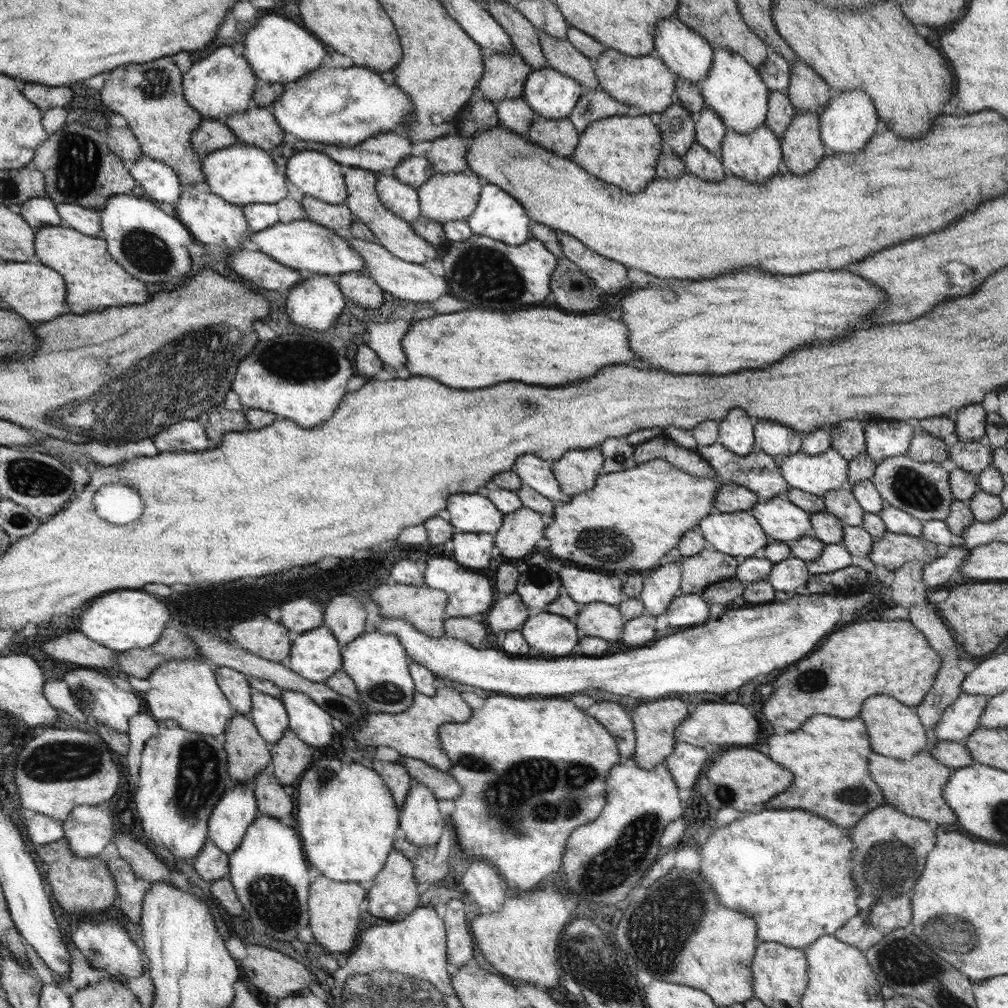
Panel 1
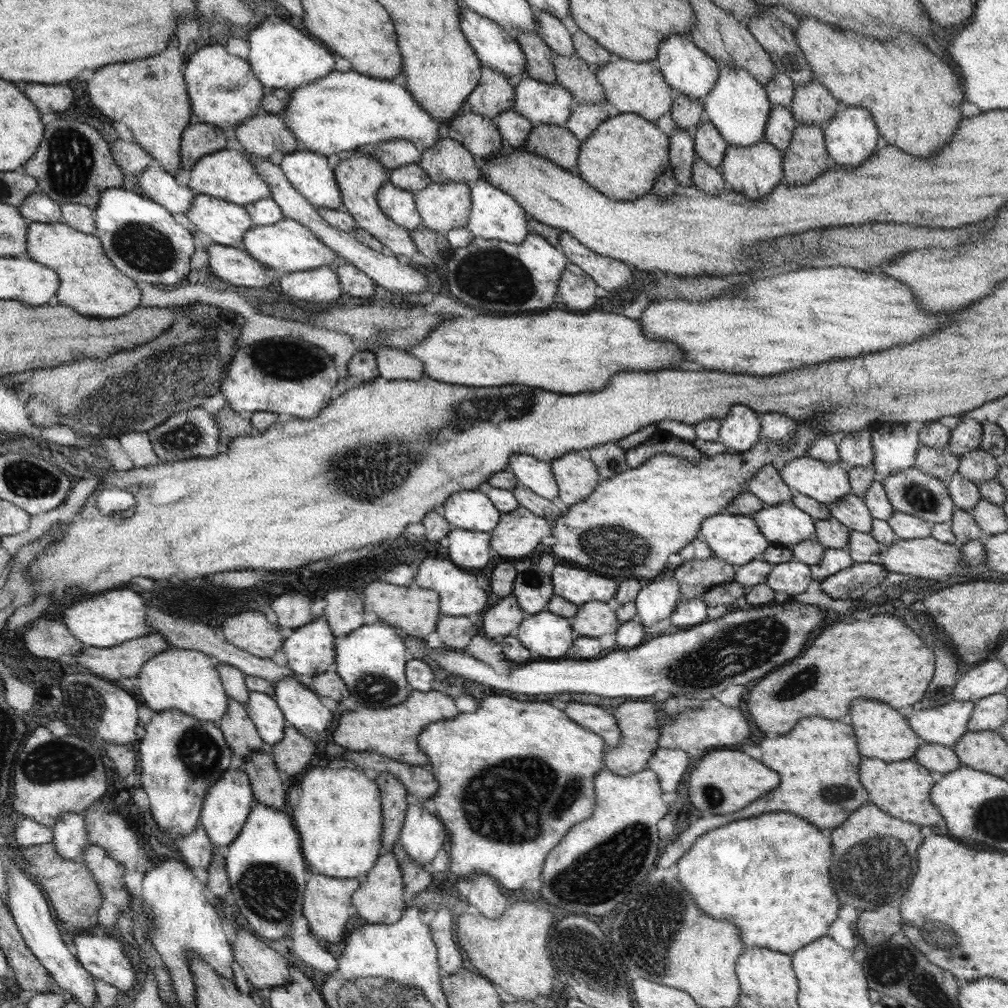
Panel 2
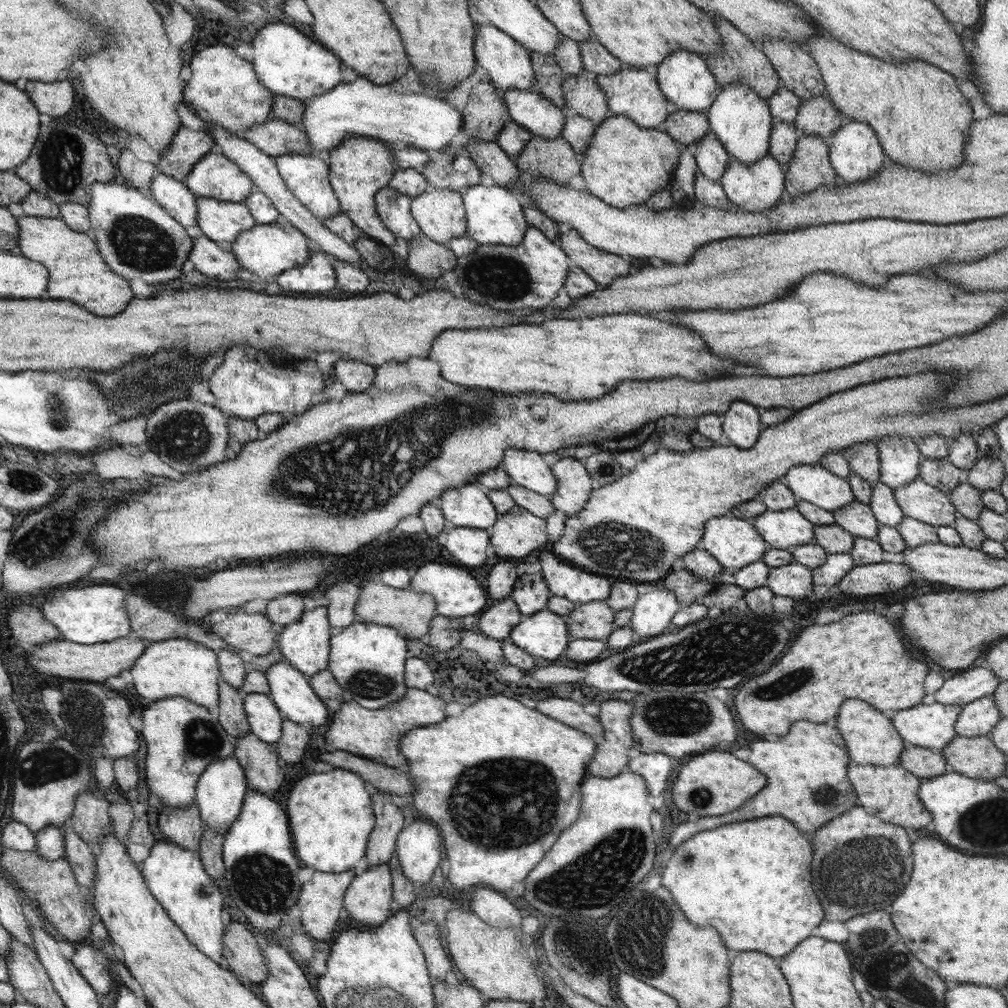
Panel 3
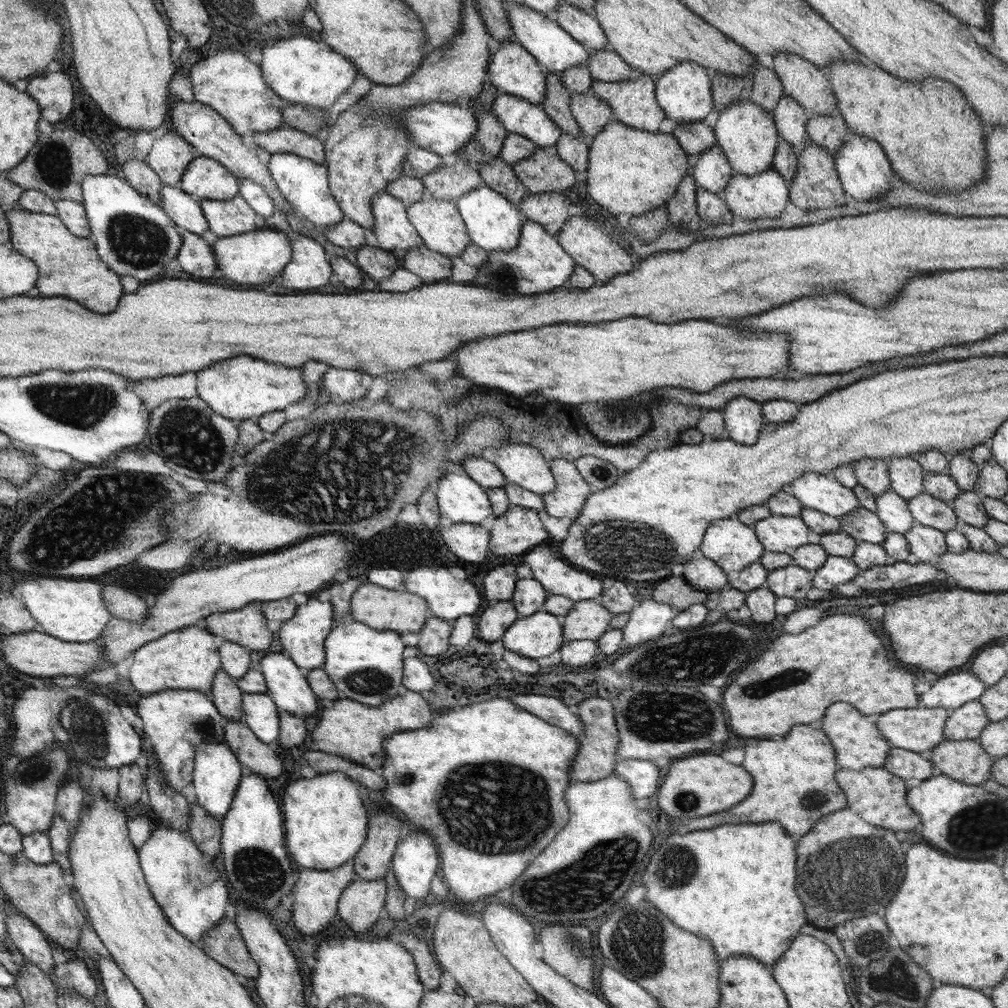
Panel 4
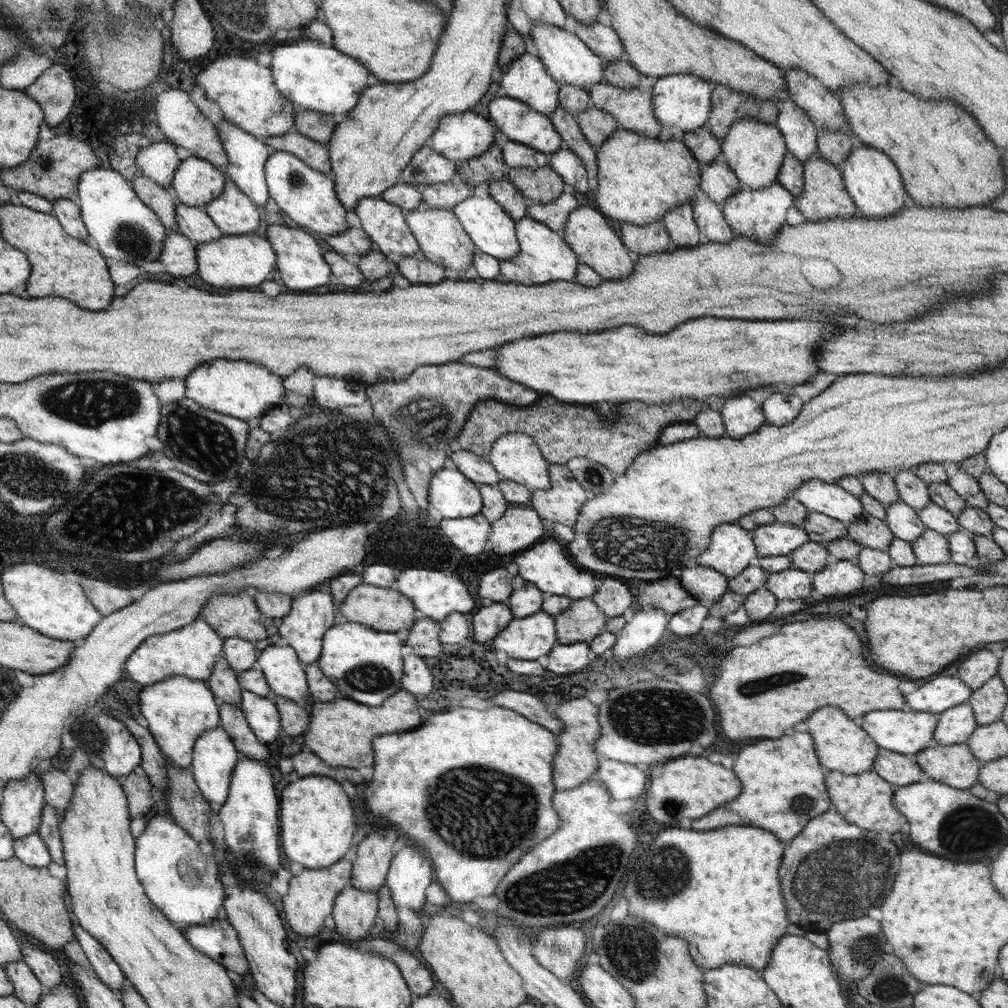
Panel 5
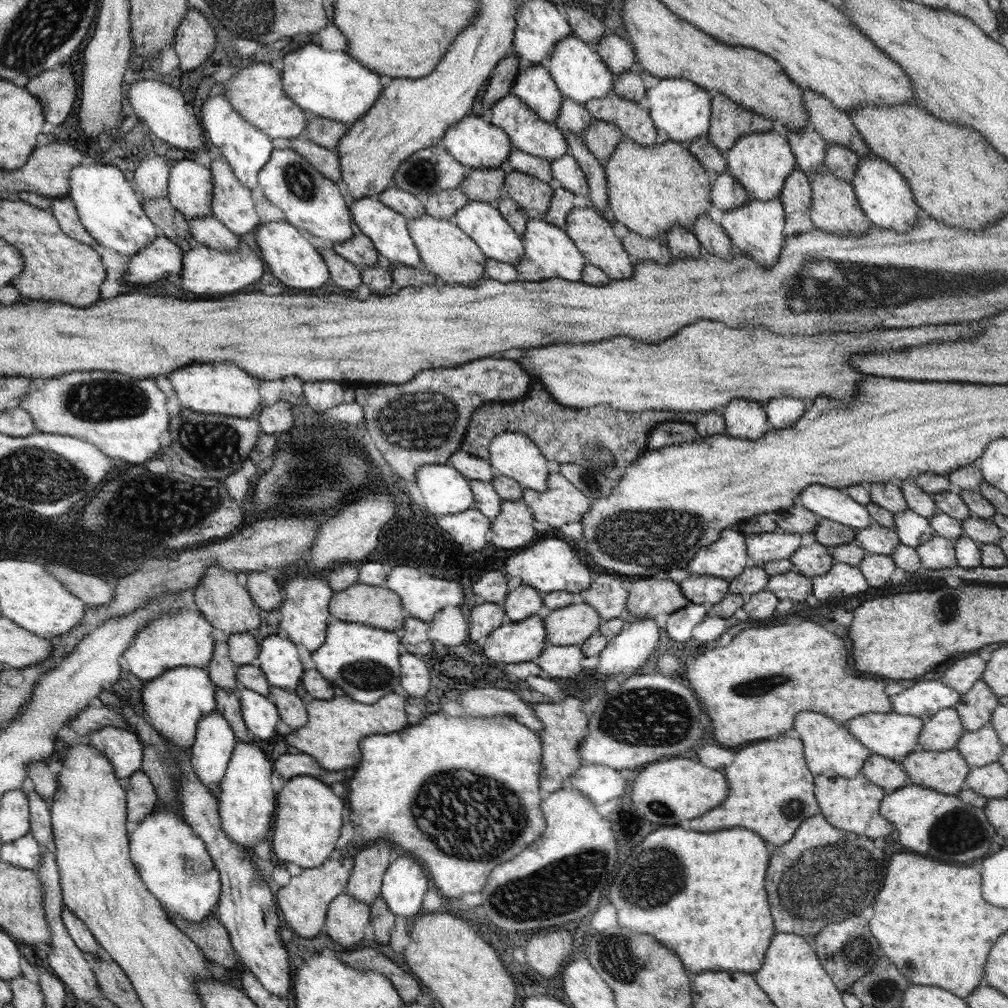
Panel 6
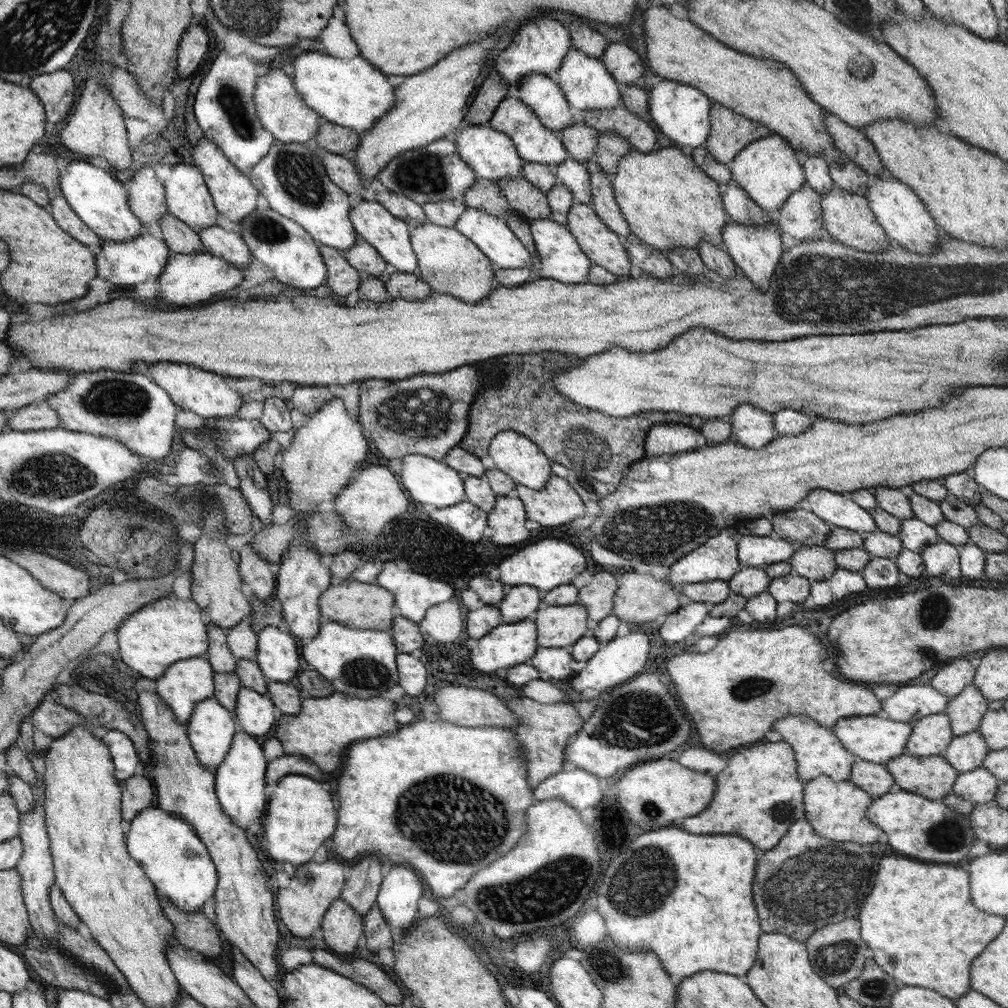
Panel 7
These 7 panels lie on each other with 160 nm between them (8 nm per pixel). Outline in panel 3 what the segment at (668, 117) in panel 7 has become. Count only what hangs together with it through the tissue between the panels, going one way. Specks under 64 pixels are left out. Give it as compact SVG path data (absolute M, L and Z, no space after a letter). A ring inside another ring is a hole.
M681 48L669 55L664 62L658 64L654 71L661 91L670 99L673 109L706 113L713 106L718 84L716 76L710 72L705 56Z

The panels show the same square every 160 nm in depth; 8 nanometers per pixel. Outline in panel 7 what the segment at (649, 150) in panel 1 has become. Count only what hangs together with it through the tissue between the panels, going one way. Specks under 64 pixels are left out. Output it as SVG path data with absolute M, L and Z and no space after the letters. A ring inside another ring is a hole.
M676 147L664 148L654 153L633 150L620 161L616 175L612 176L611 181L616 203L631 232L648 246L663 252L682 246L697 250L702 242L723 247L724 228L730 218L725 210L724 198L720 198L719 182L709 177L687 150L679 150Z

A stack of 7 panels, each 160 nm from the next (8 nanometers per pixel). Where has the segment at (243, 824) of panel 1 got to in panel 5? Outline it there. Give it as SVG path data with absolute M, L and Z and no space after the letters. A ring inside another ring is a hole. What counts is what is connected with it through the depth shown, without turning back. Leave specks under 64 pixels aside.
M221 726L206 731L193 748L193 768L196 784L199 786L202 796L208 802L216 802L223 805L229 796L229 784L231 783L233 772L240 762L240 753L234 744L232 737Z

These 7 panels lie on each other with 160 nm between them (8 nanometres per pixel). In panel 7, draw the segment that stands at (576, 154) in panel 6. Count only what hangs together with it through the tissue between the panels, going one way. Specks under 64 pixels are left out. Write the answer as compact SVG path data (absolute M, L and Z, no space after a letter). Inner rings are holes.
M593 160L584 163L592 181L592 200L591 208L597 210L597 215L602 221L613 229L615 233L625 239L631 235L631 228L623 217L618 204L616 203L611 176Z

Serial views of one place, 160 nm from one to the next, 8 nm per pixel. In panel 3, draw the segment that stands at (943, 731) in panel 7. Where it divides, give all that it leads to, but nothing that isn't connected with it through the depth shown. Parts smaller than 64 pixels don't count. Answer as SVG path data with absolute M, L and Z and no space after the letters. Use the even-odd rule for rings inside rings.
M993 696L982 697L965 705L955 722L955 731L958 736L974 738L987 736L1000 722L1001 716Z

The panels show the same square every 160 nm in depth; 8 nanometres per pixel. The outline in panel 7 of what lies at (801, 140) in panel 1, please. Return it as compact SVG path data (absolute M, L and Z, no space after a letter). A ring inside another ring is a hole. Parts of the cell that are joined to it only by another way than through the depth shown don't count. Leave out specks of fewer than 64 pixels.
M835 186L832 191L820 196L820 206L827 236L862 252L882 252L889 247L891 240L878 219L875 218L874 212L870 210L866 197L844 191Z

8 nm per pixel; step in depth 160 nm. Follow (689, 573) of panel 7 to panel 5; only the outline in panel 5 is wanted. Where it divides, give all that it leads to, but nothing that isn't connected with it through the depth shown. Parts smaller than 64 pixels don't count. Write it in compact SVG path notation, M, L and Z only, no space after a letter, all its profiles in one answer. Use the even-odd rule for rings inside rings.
M720 524L708 550L699 555L697 562L732 578L740 575L756 556L757 545L753 540L753 531L741 525Z

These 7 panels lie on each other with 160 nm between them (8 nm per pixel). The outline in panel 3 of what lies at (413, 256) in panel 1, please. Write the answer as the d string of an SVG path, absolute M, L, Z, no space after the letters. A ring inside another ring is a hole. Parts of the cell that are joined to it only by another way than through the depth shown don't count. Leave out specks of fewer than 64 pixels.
M352 136L342 146L329 150L330 180L333 191L344 213L363 232L364 236L378 241L384 246L394 245L397 235L384 223L377 212L377 192L389 186L399 170L393 158L393 146L364 136Z

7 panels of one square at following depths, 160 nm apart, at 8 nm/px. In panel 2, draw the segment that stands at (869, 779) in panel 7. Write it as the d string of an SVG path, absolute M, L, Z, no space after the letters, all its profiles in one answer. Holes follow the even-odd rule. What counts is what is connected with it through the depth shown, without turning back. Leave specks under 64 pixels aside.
M922 742L918 745L918 752L914 754L913 759L916 759L936 776L958 770L962 766L956 753L952 751L952 747L940 744Z

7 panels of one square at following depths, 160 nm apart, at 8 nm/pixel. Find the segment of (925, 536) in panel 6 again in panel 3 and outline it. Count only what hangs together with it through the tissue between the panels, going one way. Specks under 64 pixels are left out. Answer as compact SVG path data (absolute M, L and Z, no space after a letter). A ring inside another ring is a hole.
M880 481L873 486L870 508L879 524L898 526L905 517L902 507L898 504L893 493L893 488Z

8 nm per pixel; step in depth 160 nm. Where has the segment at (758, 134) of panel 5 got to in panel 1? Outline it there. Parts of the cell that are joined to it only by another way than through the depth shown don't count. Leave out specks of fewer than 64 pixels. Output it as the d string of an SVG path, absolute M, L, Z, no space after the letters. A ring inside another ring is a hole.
M717 48L713 51L712 70L696 85L704 97L705 106L712 108L725 121L728 130L748 134L765 124L772 92L757 69L744 56L726 48Z

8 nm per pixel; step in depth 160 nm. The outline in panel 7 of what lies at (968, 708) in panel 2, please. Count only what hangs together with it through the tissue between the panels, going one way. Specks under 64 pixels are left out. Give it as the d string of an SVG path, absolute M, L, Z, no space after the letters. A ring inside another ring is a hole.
M853 715L841 718L829 729L836 738L840 739L842 746L859 760L868 760L874 764L886 764L889 760L905 755L906 742L908 742L912 725L894 721L885 715Z

